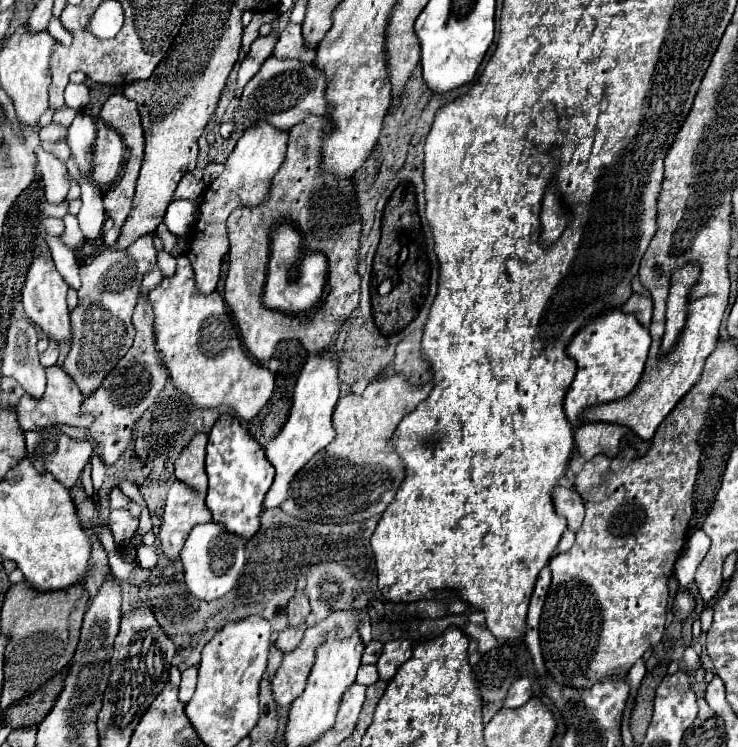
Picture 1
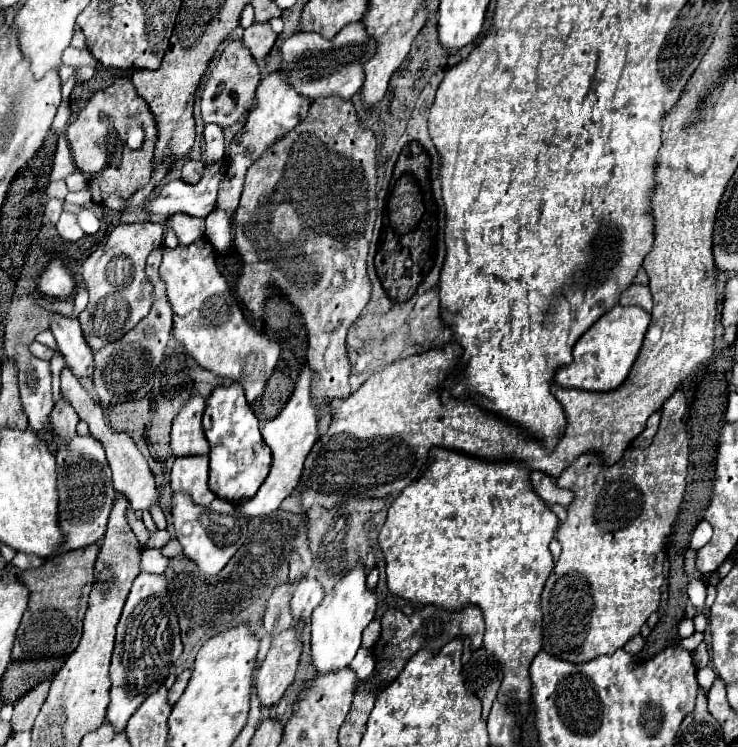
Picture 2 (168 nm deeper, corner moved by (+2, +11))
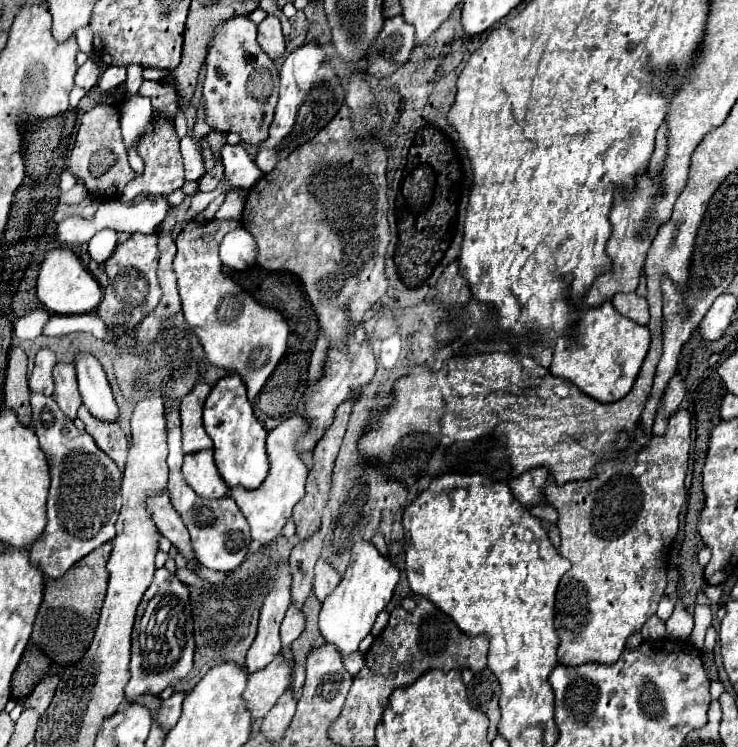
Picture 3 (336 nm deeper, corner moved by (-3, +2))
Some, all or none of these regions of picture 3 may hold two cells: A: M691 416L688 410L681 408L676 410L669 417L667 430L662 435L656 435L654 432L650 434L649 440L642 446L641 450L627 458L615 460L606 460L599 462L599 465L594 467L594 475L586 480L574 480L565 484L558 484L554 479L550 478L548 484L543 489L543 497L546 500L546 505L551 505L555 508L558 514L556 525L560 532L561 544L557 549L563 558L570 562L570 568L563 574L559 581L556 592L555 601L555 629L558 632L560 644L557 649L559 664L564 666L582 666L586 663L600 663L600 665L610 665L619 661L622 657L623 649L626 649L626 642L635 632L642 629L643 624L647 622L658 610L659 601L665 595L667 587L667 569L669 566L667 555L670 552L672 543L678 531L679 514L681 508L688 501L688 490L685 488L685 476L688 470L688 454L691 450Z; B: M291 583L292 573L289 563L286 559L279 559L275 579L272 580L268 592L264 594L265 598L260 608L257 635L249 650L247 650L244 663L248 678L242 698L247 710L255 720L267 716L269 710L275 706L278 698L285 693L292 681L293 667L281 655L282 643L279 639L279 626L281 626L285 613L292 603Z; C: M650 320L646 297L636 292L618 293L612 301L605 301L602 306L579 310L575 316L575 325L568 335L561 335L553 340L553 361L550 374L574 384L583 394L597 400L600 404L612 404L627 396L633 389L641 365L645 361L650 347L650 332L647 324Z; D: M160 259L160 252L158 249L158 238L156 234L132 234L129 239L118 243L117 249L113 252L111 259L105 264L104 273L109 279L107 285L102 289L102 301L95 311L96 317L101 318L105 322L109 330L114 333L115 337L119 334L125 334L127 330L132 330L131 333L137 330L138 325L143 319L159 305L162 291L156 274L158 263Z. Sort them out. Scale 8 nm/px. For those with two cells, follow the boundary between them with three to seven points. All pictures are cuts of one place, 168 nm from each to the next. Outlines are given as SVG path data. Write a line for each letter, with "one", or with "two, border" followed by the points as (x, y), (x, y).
A: one
B: two, border (280, 653), (265, 667), (248, 673)
C: two, border (612, 301), (611, 304), (620, 313), (645, 325)
D: one

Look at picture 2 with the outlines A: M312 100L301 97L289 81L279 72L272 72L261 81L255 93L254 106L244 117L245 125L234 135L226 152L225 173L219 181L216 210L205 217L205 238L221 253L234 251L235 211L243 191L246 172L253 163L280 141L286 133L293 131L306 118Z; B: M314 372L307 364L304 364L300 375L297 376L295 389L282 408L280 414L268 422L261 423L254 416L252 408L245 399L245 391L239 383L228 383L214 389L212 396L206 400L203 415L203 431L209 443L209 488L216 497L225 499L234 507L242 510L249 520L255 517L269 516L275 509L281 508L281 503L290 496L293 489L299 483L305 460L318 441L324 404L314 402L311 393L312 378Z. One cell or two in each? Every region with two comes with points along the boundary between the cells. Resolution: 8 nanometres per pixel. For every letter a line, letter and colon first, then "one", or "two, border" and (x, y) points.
A: two, border (216, 208), (219, 208), (226, 215), (230, 226), (230, 240), (223, 250), (224, 252)
B: two, border (260, 424), (263, 442), (271, 451), (270, 467), (256, 492), (239, 508)

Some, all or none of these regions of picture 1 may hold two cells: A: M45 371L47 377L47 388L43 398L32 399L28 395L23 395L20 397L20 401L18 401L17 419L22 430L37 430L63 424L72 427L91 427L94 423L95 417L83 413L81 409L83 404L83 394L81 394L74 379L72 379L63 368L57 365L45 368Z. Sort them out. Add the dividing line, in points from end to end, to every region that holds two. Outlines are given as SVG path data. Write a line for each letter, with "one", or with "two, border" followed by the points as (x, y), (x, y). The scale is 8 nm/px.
A: one

